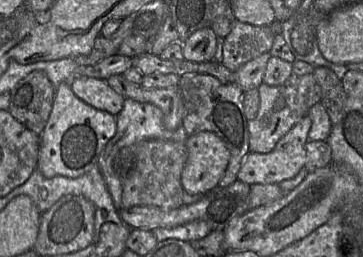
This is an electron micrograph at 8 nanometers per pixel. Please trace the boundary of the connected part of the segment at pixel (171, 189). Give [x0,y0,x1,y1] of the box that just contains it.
[113,139,187,209]

